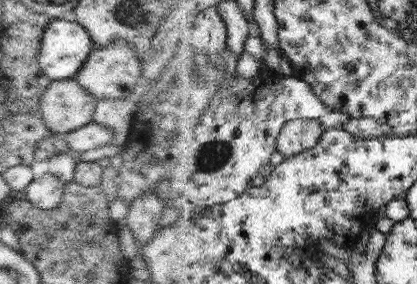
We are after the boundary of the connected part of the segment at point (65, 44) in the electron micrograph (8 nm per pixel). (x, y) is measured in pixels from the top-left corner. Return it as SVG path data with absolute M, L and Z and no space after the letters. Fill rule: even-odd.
M52 19L44 30L39 66L52 81L74 79L94 46L78 22Z

